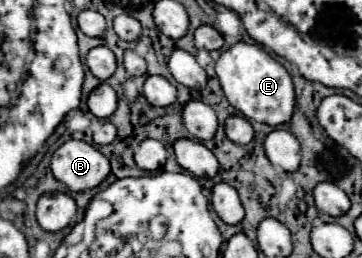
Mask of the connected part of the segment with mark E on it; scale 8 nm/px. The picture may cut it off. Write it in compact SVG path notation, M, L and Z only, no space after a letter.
M238 42L220 54L216 62L216 76L228 102L246 118L278 126L290 120L294 112L294 86L292 78L282 64L266 54L258 44Z

